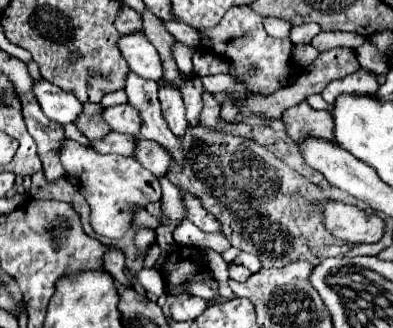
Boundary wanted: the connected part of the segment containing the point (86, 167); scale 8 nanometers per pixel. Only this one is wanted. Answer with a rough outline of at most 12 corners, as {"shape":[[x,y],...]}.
{"shape":[[62,140],[66,180],[92,228],[120,238],[132,206],[162,196],[134,158]]}

